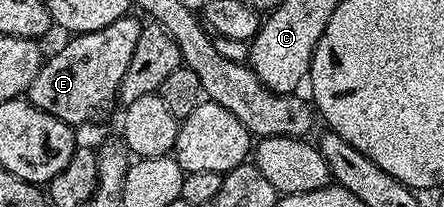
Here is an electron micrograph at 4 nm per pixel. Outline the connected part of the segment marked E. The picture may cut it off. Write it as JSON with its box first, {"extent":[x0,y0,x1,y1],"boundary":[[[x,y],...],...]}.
{"extent":[26,17,142,128],"boundary":[[[132,17],[119,18],[114,20],[114,24],[89,34],[69,37],[69,42],[53,58],[51,55],[41,66],[38,76],[34,76],[26,95],[28,101],[42,108],[42,112],[50,112],[50,116],[67,122],[73,128],[80,128],[83,122],[98,117],[112,101],[117,101],[122,76],[126,76],[126,68],[130,68],[130,56],[134,56],[134,44],[138,44],[138,36],[142,29],[142,22]]]}

